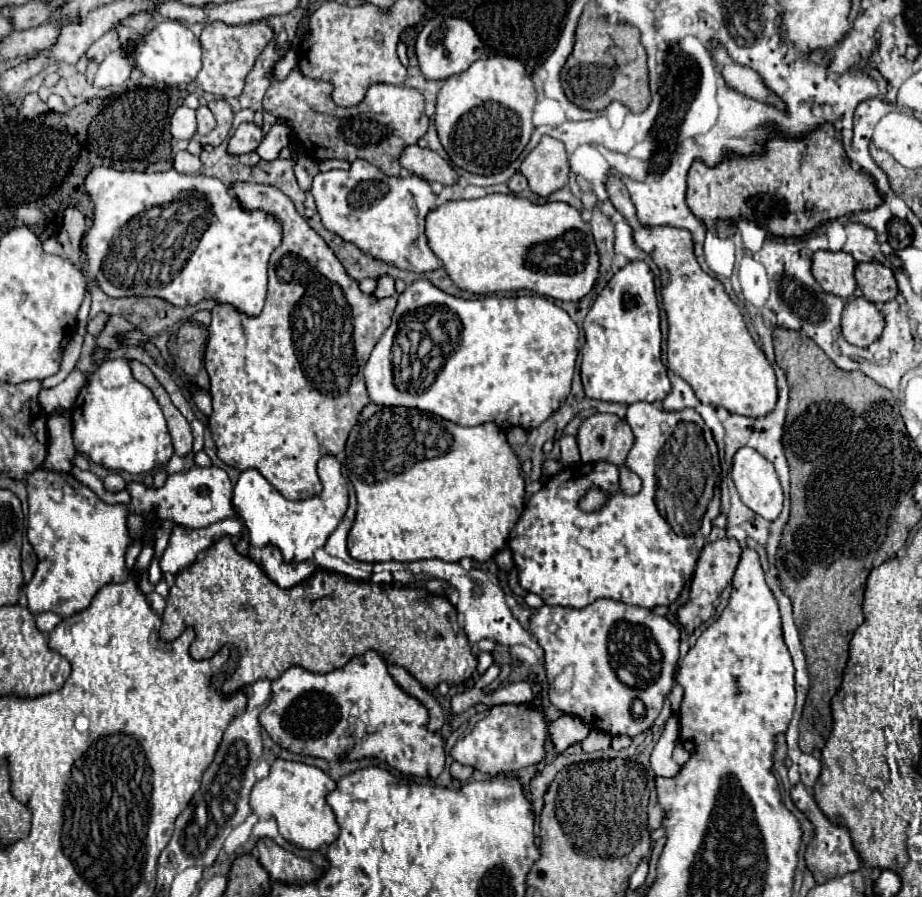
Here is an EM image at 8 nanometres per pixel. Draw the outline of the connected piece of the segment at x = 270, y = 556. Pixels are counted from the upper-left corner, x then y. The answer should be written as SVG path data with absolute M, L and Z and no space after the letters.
M263 546L263 556L261 556L261 566L265 570L265 574L281 588L291 588L297 586L299 582L311 578L319 566L311 564L311 562L299 562L299 564L287 564L279 552L277 546Z

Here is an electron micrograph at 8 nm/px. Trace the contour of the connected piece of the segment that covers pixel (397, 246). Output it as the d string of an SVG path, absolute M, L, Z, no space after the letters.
M353 160L349 170L319 172L313 178L311 194L315 196L317 212L321 216L323 226L329 232L335 232L337 236L341 236L345 242L355 244L359 250L363 250L371 258L397 266L401 270L411 270L411 272L419 272L419 274L437 270L441 266L441 262L435 258L435 254L427 246L427 236L425 236L425 216L437 206L437 196L431 190L427 180L423 180L419 176L391 178L365 160Z

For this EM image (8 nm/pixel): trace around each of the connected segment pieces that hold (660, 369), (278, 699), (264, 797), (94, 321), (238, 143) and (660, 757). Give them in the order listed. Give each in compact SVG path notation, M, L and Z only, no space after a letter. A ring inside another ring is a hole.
M629 262L621 268L597 296L589 314L583 322L585 346L581 350L581 378L587 398L633 404L633 402L655 402L663 400L671 392L667 368L661 362L661 330L659 330L659 306L655 296L653 274L645 262Z
M373 650L329 674L313 674L293 666L271 682L271 690L271 702L259 714L259 722L271 740L289 752L325 760L379 758L397 772L417 778L437 778L443 770L443 740L427 730L425 706L395 686L395 680L387 674L387 664ZM354 705L369 714L373 732L367 732L361 721L351 725Z
M275 760L271 774L259 780L251 790L251 810L259 818L275 818L279 824L279 834L305 850L317 850L331 844L339 836L339 824L331 806L327 804L327 794L335 790L335 782L319 768L303 762Z
M99 312L95 318L91 318L91 320L89 320L89 324L87 324L87 332L89 332L89 334L93 334L93 336L97 338L97 336L101 334L101 330L105 328L107 320L109 320L109 314Z
M245 122L241 124L235 134L231 136L229 144L227 144L227 154L231 156L241 156L241 154L247 154L247 152L253 152L259 142L263 140L263 132L261 128L257 128L253 122Z
M671 714L665 722L665 730L661 738L657 740L653 752L651 752L651 768L657 776L671 776L679 772L679 764L673 762L671 752L677 744L677 734L679 734L679 720L675 714Z

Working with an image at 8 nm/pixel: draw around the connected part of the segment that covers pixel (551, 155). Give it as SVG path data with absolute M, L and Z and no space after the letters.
M543 136L541 142L525 156L521 174L527 178L529 188L537 196L549 196L561 190L569 180L569 164L563 142Z

